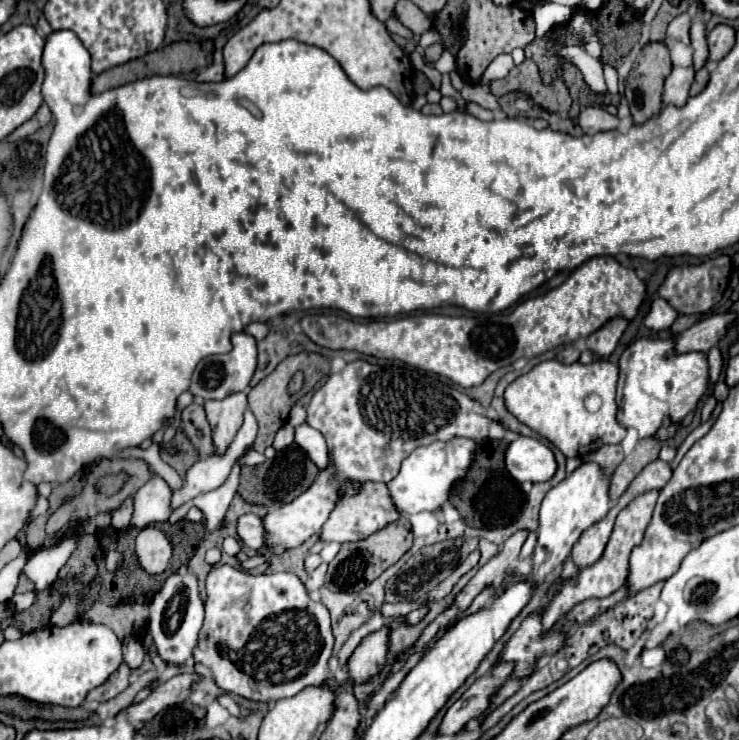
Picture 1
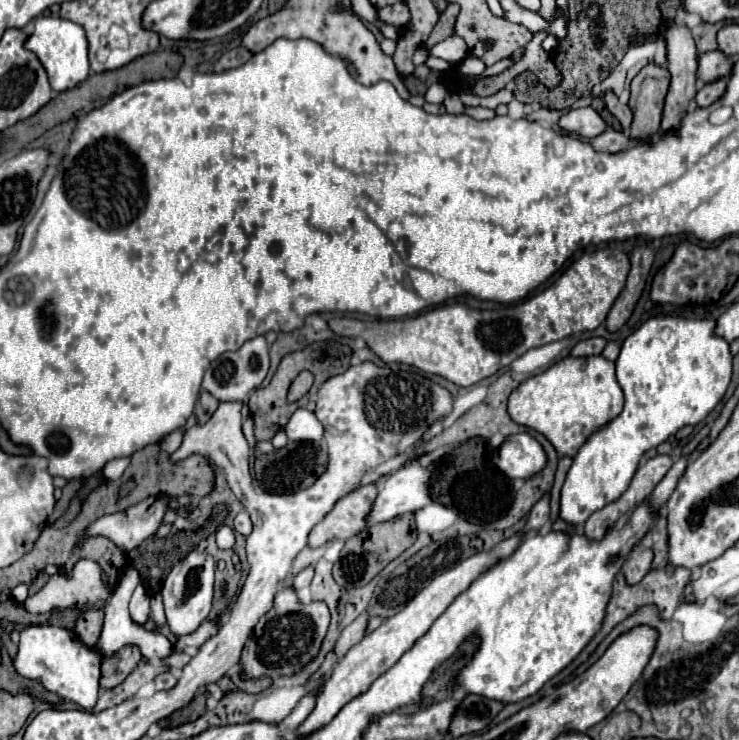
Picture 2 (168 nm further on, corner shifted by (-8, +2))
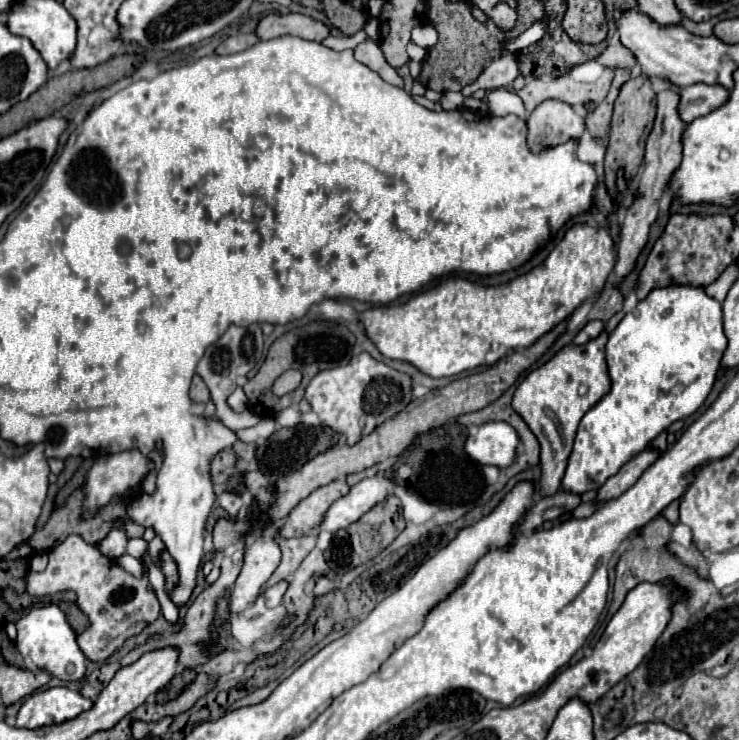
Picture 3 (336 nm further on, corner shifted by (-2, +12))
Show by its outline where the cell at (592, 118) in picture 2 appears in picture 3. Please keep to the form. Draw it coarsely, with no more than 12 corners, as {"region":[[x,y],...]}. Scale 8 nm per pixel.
{"region":[[546,100],[528,116],[528,144],[538,152],[586,130],[562,100]]}

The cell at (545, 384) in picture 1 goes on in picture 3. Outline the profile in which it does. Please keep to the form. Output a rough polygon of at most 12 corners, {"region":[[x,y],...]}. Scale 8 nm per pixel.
{"region":[[608,334],[564,346],[516,388],[540,496],[560,490],[582,416],[610,392]]}

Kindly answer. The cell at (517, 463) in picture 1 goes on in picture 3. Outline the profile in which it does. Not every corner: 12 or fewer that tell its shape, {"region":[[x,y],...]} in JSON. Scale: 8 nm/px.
{"region":[[488,422],[466,440],[480,464],[506,468],[516,458],[518,432]]}

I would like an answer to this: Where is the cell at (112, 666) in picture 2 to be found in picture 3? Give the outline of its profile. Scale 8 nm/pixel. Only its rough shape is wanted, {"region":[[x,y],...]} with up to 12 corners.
{"region":[[68,536],[30,596],[76,592],[90,626],[84,656],[108,660],[160,616],[146,574],[134,578]]}

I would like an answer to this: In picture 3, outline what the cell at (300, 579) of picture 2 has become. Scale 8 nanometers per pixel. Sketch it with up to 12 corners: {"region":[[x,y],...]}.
{"region":[[288,580],[266,588],[266,606],[276,608],[282,602]]}

